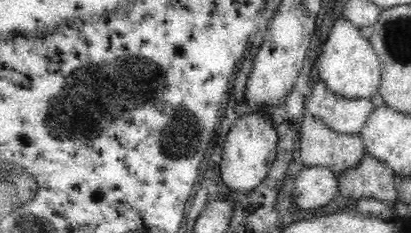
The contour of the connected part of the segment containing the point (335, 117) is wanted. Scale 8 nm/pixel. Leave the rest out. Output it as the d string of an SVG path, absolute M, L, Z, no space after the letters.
M321 79L307 95L305 104L311 115L322 119L331 130L341 134L360 134L374 109L370 98L339 96L327 88Z

